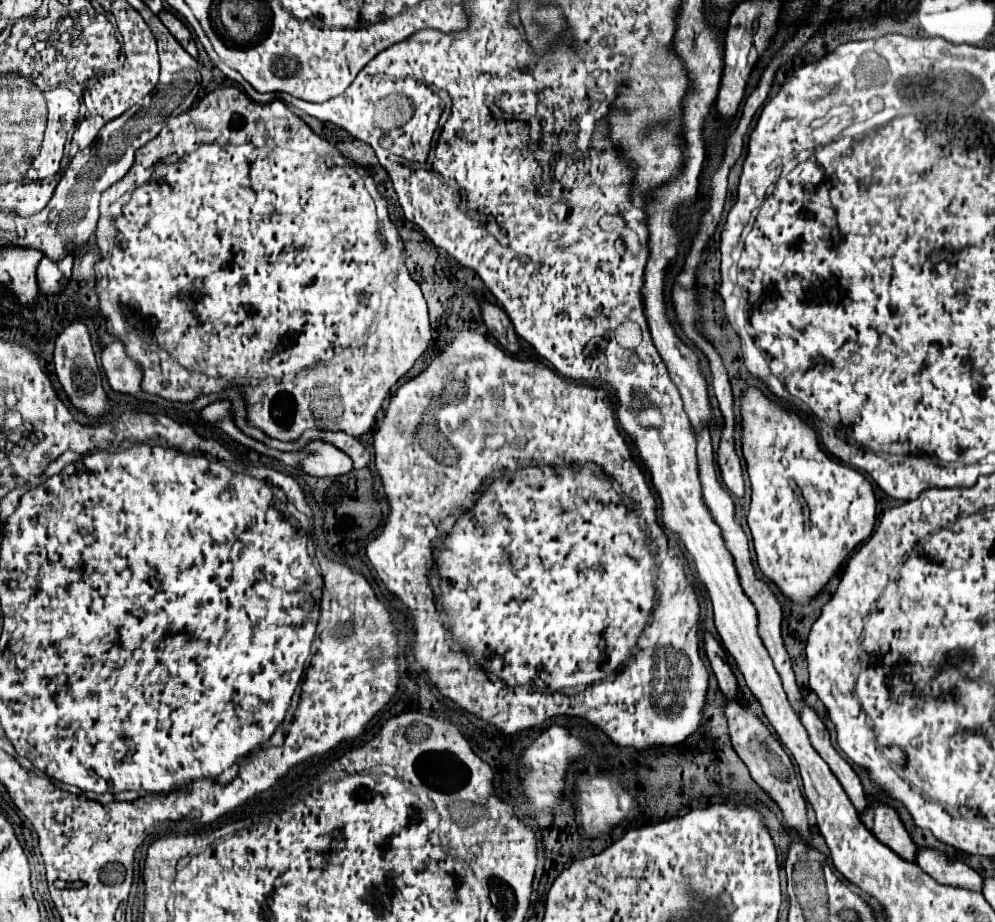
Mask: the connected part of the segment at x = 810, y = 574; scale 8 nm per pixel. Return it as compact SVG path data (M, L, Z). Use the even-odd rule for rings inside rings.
M749 386L741 394L741 452L745 458L753 492L747 522L751 528L759 570L767 580L777 584L777 588L785 598L789 598L793 604L807 606L813 598L821 594L821 590L839 570L845 558L871 536L875 526L875 506L877 506L873 486L859 470L853 470L851 466L829 458L819 446L815 430L807 422L803 422L803 418L797 412L787 410L781 404L769 400L755 386ZM795 466L821 466L821 468L813 470L813 468L795 468ZM809 512L811 512L811 528L809 528Z

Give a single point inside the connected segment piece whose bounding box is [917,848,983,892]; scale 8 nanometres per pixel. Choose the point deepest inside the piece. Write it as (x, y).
(949, 872)

